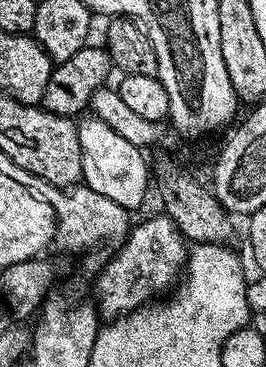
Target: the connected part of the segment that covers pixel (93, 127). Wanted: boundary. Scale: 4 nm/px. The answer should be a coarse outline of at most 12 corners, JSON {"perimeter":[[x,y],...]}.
{"perimeter":[[97,117],[77,123],[82,182],[128,209],[149,191],[144,152]]}

